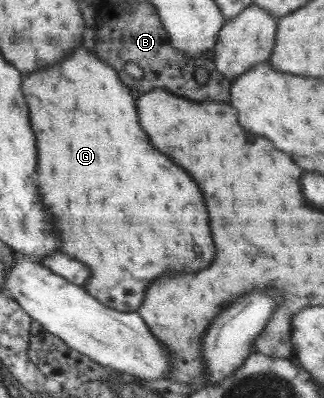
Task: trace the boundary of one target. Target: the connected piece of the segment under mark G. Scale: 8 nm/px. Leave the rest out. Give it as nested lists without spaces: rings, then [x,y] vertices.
[[[75,49],[71,57],[47,67],[47,71],[25,77],[25,101],[33,103],[29,113],[33,113],[33,129],[41,137],[41,185],[45,185],[45,201],[49,201],[53,217],[57,217],[57,229],[65,233],[65,255],[91,267],[89,282],[81,285],[89,295],[111,309],[136,312],[149,281],[161,277],[161,273],[195,274],[213,261],[215,249],[201,189],[167,155],[153,149],[137,121],[131,91],[119,81],[111,64],[99,61],[87,49]]]

